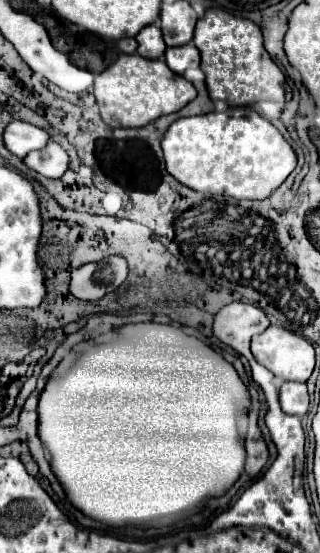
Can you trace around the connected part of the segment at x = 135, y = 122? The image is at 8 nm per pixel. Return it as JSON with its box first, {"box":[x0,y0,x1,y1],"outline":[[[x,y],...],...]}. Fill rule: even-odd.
{"box":[94,54,196,128],"outline":[[[122,54],[94,80],[94,96],[102,120],[112,128],[140,128],[164,114],[182,110],[196,98],[196,88],[184,76],[174,74],[166,62],[148,60],[140,54]]]}

